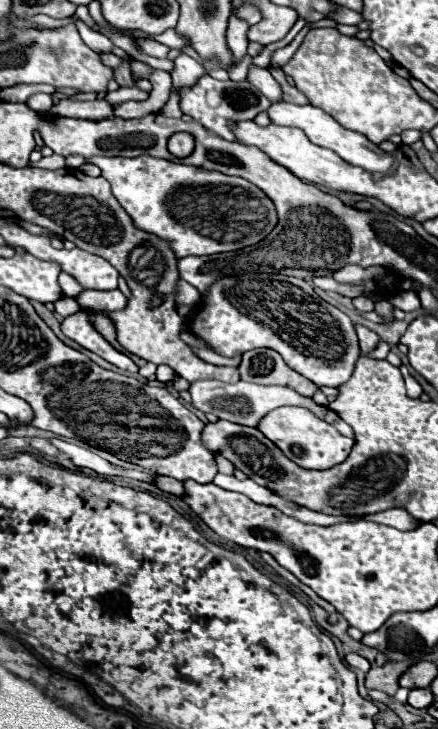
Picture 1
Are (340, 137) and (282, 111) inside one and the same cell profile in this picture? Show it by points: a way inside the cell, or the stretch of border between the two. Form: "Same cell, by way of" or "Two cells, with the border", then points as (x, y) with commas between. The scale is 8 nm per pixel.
Same cell, by way of (320, 122)

